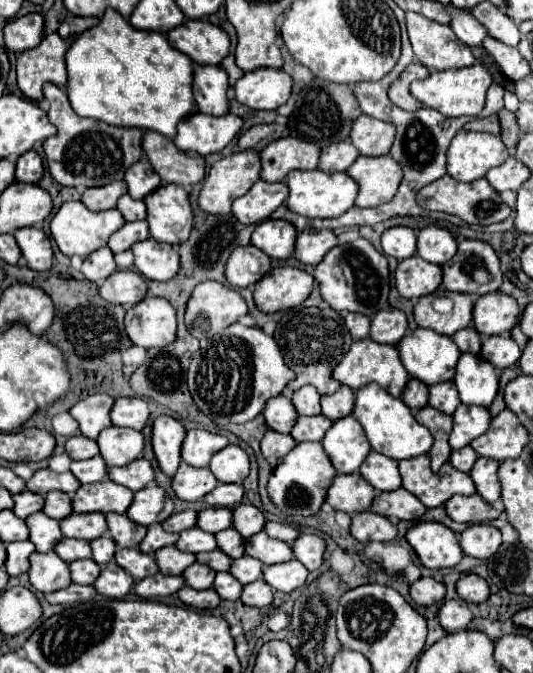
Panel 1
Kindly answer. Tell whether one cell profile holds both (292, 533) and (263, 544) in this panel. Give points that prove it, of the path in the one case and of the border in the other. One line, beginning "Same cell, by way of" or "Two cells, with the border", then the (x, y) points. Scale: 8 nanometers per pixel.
Two cells, with the border (265, 530), (265, 533), (268, 533), (271, 537), (285, 541), (285, 543), (292, 546)

